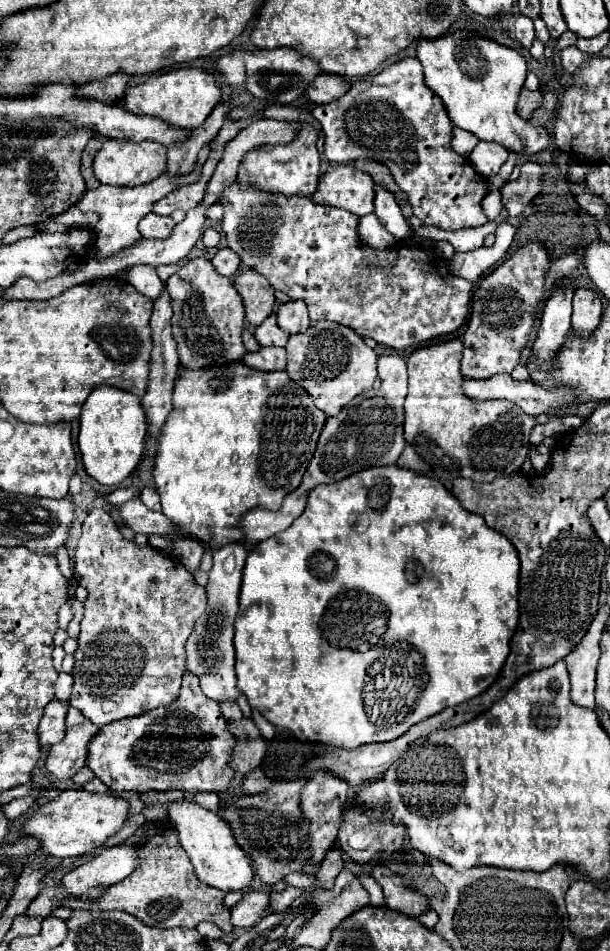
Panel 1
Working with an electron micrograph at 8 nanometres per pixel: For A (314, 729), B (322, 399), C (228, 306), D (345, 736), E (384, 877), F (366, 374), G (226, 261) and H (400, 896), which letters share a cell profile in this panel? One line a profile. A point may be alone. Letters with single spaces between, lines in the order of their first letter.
A D
B F
C
E H
G

